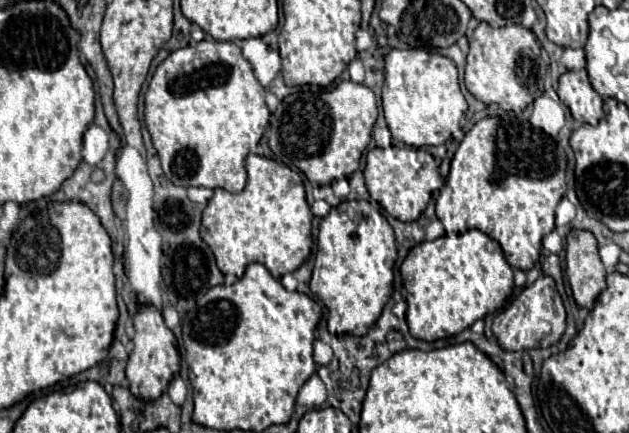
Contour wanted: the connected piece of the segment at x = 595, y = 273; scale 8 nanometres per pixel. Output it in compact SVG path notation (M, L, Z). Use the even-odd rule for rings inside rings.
M574 229L566 237L566 275L568 283L572 287L572 295L580 307L590 309L594 305L594 299L606 289L606 271L598 257L598 243L590 231Z

